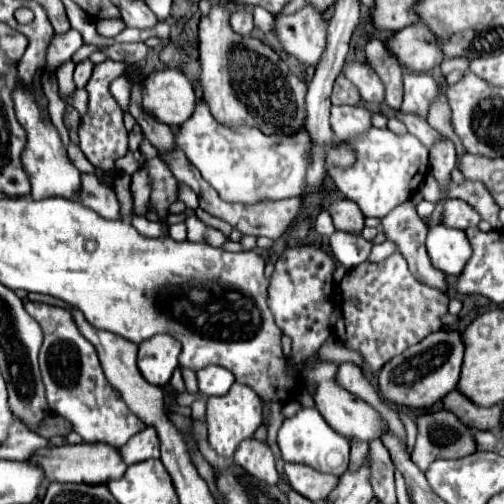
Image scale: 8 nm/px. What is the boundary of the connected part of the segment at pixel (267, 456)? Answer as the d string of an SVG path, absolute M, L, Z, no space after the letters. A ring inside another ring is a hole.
M253 437L243 439L235 451L235 463L241 465L253 477L267 481L269 485L279 483L279 473L275 469L273 453L263 441L257 441Z

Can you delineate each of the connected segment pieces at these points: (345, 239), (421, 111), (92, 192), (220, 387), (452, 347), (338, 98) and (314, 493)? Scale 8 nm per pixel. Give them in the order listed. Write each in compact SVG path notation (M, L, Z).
M335 231L329 237L329 241L331 241L333 257L345 269L353 269L355 265L367 261L369 253L373 249L373 241L367 241L361 235L351 235L351 233L343 233L343 231Z
M403 73L403 79L405 79L405 99L401 111L427 119L429 107L439 95L437 81L429 73Z
M81 173L79 203L93 209L105 219L121 219L119 203L113 189L107 183L101 183L93 173Z
M209 365L197 371L197 379L199 379L199 391L203 395L225 395L231 385L235 383L235 377L229 369L219 367L219 365Z
M443 329L427 335L421 343L411 345L401 355L393 357L383 365L379 373L379 393L381 397L395 407L425 409L443 399L449 391L457 387L461 363L463 363L465 345L459 339L459 331Z
M339 75L335 81L331 101L333 101L333 105L359 105L361 95L359 95L359 89L351 81L347 81L345 75Z
M285 465L285 473L289 477L289 485L297 489L303 497L309 497L311 501L321 501L325 499L339 483L337 475L331 473L321 473L305 465Z

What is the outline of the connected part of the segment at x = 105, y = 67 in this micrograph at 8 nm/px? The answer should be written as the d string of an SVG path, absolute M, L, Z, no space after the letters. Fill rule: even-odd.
M103 61L99 65L95 65L91 81L87 85L89 91L89 111L87 115L81 117L81 129L79 129L79 139L81 139L81 151L85 153L85 157L95 165L101 167L105 171L115 171L115 159L123 157L127 153L127 129L123 125L123 111L117 105L115 97L109 91L109 83L115 81L117 77L125 75L127 69L131 65L129 63L119 63L119 61Z

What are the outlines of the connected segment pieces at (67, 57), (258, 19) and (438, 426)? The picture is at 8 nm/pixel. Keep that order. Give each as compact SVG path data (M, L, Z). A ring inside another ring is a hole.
M69 29L67 33L53 33L47 49L47 71L55 71L59 65L71 61L73 53L83 45L79 31Z
M251 7L253 17L255 17L255 25L265 33L265 35L275 35L275 23L273 23L273 15L269 11L265 11L263 7Z
M439 409L437 413L427 413L417 417L417 443L411 453L413 463L421 469L427 471L429 465L437 459L461 459L465 455L475 453L475 439L473 431L465 427L453 413Z

